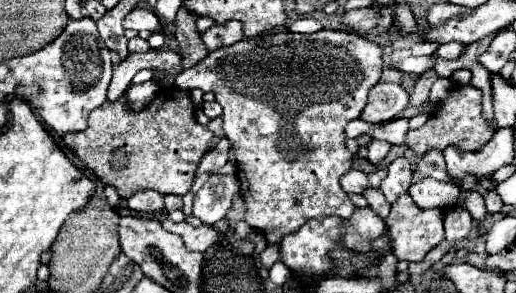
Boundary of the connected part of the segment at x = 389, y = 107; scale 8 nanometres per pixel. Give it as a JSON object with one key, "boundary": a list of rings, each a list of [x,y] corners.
{"boundary":[[[376,84],[368,96],[366,110],[362,112],[362,120],[366,122],[388,122],[398,118],[402,110],[408,106],[408,92],[400,84]]]}

